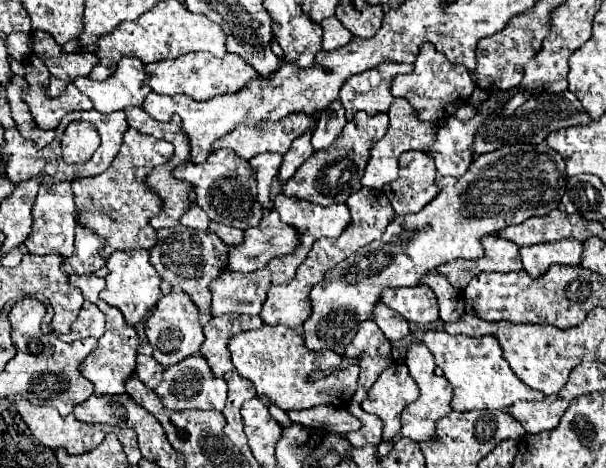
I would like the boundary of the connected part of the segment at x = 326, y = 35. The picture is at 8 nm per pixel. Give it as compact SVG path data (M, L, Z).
M336 16L324 19L320 23L322 27L322 47L326 51L332 51L332 49L338 49L342 45L346 45L348 41L352 41L352 33L336 19Z

